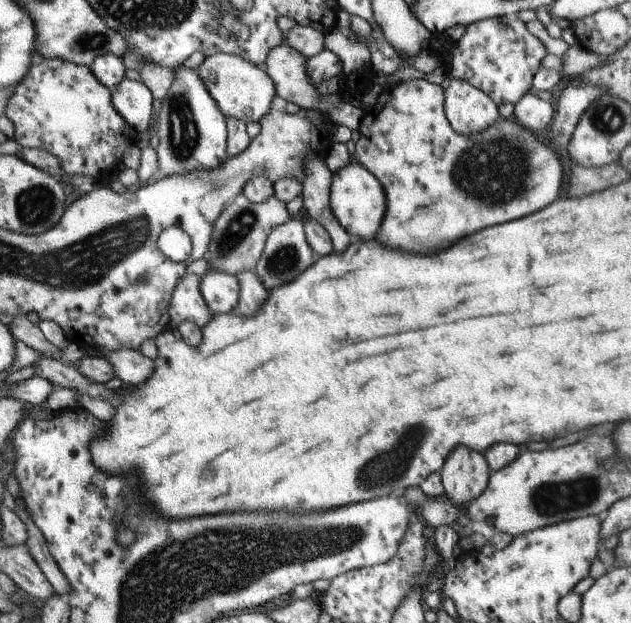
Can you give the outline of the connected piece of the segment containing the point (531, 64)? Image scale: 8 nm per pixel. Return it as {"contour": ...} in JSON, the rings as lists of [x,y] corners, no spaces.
{"contour":[[[517,16],[484,19],[469,24],[462,37],[450,48],[448,78],[469,82],[484,91],[497,106],[513,105],[531,88],[532,77],[546,54],[544,45],[526,31]]]}

